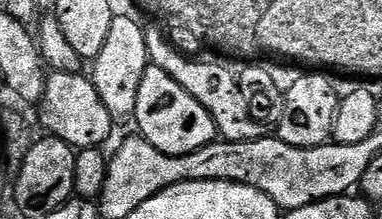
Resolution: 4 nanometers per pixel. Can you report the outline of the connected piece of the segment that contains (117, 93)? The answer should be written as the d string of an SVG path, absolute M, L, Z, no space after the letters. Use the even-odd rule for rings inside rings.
M115 16L112 27L108 30L108 37L104 39L104 47L100 47L100 55L92 61L94 86L111 117L129 118L133 114L136 95L140 89L140 79L149 59L146 50L146 29L138 26L130 17Z

